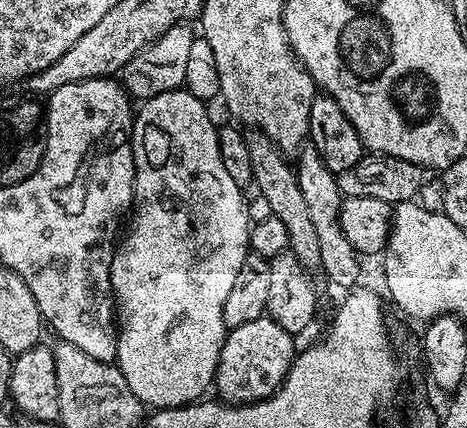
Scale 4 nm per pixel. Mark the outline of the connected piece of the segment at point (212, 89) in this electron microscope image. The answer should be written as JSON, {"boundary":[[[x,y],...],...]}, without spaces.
{"boundary":[[[193,39],[190,43],[190,55],[186,62],[186,79],[183,87],[174,91],[166,91],[162,95],[154,95],[149,101],[143,102],[135,110],[132,122],[132,154],[136,172],[134,175],[134,191],[136,192],[134,212],[131,214],[131,217],[133,216],[132,226],[129,227],[128,234],[126,234],[126,229],[122,240],[117,244],[116,251],[112,254],[112,266],[110,267],[112,296],[116,298],[116,312],[120,320],[115,364],[124,370],[126,383],[130,383],[130,391],[134,391],[134,395],[138,395],[138,399],[145,407],[151,407],[153,410],[176,409],[179,405],[191,405],[199,402],[207,394],[204,393],[207,389],[209,392],[213,388],[218,359],[226,336],[223,308],[226,307],[226,299],[229,298],[230,291],[234,288],[234,280],[238,277],[239,268],[242,267],[245,255],[250,252],[248,239],[252,224],[247,217],[247,203],[238,193],[234,179],[230,179],[230,174],[226,172],[226,167],[222,163],[217,122],[212,122],[207,107],[200,102],[208,101],[211,97],[216,99],[219,96],[220,80],[218,79],[218,66],[214,63],[214,51],[210,49],[210,43],[206,43],[202,39]]]}

